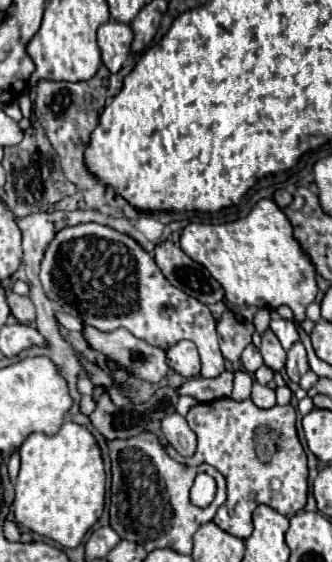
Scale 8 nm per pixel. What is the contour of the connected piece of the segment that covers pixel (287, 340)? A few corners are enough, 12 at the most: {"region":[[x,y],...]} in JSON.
{"region":[[272,320],[270,328],[288,350],[300,340],[294,322]]}

